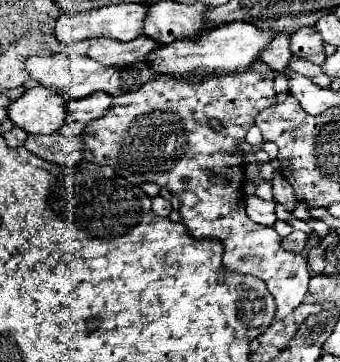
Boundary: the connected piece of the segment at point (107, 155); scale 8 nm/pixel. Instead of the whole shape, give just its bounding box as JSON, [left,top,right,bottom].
[82,62,310,320]

